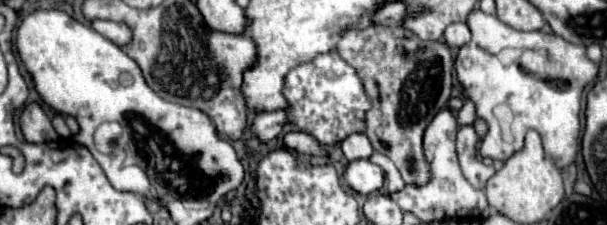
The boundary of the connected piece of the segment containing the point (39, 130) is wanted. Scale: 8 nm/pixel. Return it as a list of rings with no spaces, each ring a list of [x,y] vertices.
[[[30,104],[20,114],[20,130],[28,142],[40,144],[56,140],[58,134],[52,128],[50,118],[44,114],[44,110],[38,104]]]

